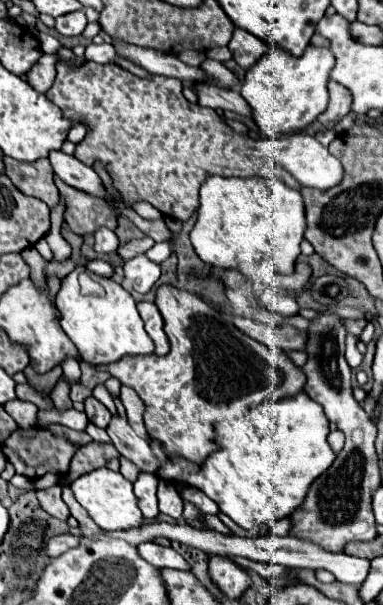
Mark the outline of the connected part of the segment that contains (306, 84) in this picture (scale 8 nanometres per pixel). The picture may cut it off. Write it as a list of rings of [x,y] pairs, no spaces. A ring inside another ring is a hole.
[[[307,45],[301,57],[291,55],[279,47],[271,47],[253,67],[247,69],[241,85],[241,95],[253,109],[253,119],[267,137],[279,137],[281,133],[301,131],[319,113],[327,109],[327,81],[335,65],[335,57],[329,47]]]

